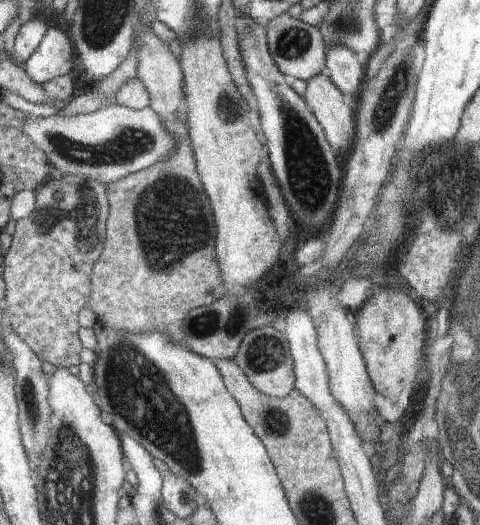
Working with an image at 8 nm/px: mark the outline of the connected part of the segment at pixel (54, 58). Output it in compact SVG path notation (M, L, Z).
M49 28L48 36L40 49L25 65L29 75L39 84L70 74L74 62L74 48L66 34L58 28Z

